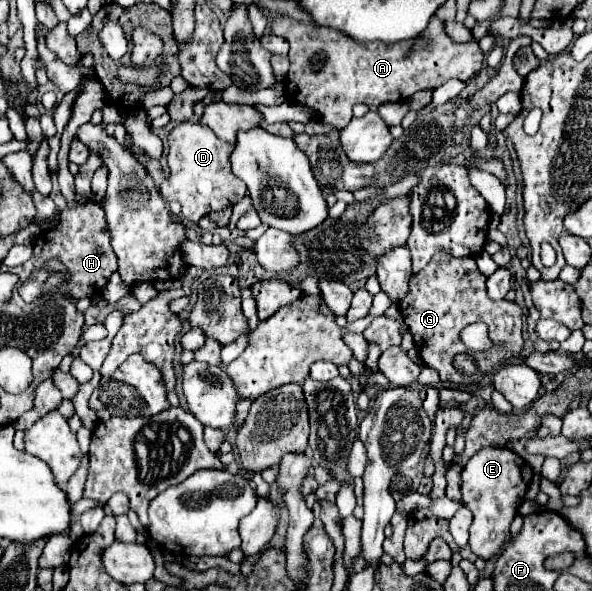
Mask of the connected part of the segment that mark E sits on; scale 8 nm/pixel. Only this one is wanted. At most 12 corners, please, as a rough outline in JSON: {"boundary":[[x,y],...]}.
{"boundary":[[481,448],[461,472],[469,548],[491,560],[509,540],[531,466]]}

